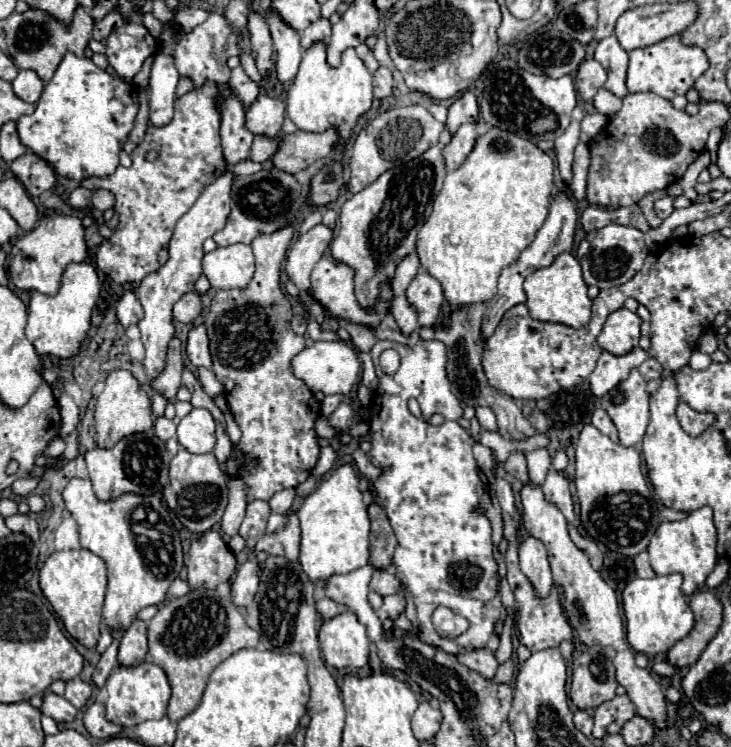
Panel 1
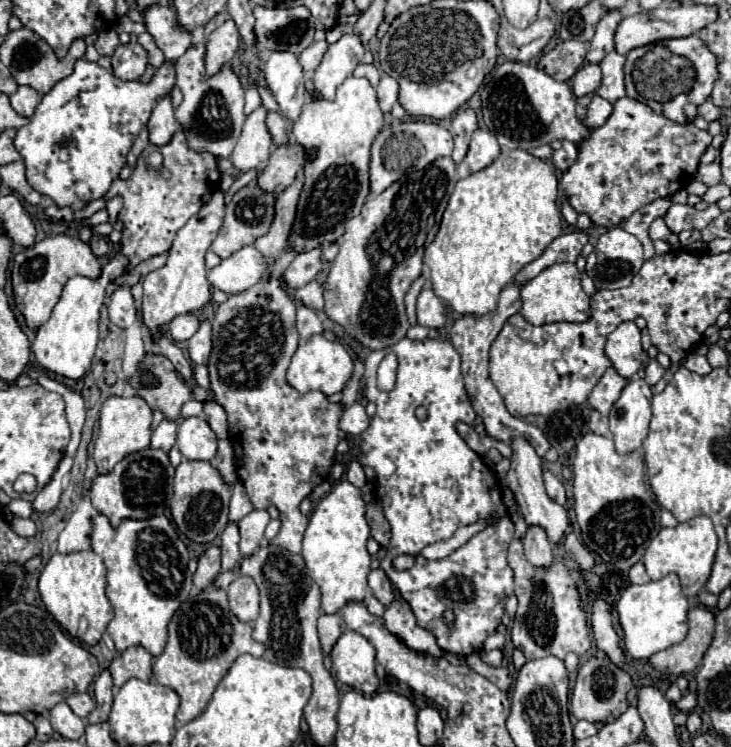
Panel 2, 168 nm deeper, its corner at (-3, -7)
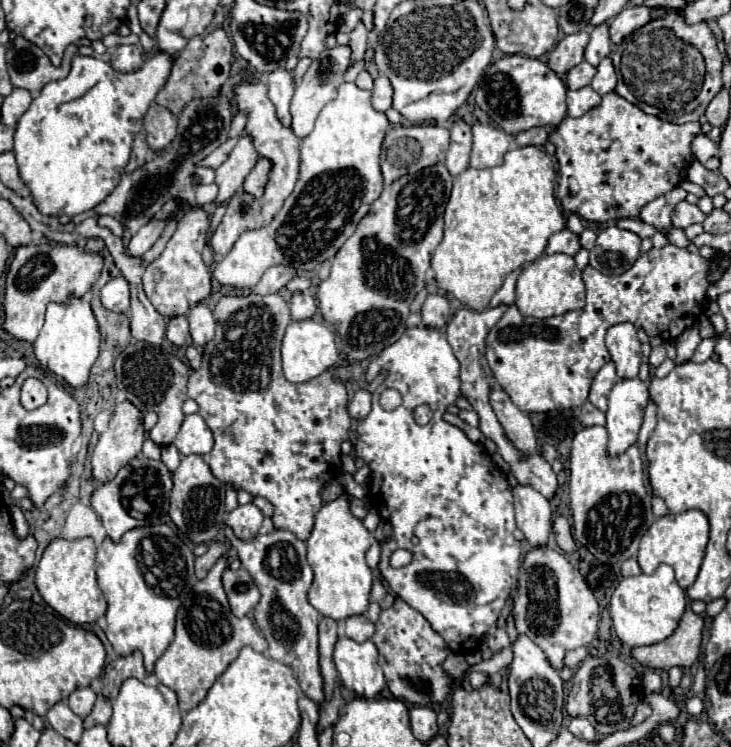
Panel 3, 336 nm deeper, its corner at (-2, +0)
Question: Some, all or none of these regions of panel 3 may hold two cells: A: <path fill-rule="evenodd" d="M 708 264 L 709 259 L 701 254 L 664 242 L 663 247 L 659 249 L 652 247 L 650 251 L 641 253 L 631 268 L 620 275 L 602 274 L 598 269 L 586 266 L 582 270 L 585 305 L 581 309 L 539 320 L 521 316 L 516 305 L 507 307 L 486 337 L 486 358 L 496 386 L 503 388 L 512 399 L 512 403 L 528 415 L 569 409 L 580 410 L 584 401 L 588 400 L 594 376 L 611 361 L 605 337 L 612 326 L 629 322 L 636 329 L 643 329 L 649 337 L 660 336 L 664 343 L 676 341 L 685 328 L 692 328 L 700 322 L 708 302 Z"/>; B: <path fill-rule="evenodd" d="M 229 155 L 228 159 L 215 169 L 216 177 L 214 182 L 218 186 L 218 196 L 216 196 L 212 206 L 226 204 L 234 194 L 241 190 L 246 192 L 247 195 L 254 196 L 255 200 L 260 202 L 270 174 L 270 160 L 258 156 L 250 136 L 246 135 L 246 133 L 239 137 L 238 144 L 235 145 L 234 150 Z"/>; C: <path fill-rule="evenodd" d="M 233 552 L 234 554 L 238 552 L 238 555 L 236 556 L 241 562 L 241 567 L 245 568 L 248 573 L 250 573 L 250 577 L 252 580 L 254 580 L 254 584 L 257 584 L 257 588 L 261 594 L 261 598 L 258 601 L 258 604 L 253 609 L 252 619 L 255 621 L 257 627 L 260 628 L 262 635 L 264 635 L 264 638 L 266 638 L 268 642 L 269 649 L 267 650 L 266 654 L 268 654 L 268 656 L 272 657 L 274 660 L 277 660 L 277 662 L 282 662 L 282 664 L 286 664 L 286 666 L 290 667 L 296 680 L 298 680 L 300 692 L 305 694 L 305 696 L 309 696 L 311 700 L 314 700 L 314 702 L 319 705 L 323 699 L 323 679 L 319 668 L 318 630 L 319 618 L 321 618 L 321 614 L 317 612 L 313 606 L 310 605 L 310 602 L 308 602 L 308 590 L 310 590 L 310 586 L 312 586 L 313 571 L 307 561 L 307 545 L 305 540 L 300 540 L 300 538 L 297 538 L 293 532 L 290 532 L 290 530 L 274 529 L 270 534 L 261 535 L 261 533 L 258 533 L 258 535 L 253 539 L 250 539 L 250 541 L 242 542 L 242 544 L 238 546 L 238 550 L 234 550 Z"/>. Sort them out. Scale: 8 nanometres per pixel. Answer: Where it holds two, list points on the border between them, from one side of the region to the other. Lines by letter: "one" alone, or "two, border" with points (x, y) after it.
A: one
B: two, border (259, 157), (242, 180), (242, 189)
C: one

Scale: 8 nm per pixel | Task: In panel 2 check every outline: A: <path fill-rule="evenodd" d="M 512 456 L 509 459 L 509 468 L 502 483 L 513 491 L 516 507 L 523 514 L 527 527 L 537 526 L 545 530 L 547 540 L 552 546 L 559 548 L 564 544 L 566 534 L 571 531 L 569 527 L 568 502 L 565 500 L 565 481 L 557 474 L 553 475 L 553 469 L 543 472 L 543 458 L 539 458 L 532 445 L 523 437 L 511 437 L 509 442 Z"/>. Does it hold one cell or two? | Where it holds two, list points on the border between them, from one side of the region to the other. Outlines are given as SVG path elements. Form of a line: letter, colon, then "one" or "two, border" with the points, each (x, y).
A: two, border (543, 472), (542, 479), (545, 491), (557, 502), (566, 506)

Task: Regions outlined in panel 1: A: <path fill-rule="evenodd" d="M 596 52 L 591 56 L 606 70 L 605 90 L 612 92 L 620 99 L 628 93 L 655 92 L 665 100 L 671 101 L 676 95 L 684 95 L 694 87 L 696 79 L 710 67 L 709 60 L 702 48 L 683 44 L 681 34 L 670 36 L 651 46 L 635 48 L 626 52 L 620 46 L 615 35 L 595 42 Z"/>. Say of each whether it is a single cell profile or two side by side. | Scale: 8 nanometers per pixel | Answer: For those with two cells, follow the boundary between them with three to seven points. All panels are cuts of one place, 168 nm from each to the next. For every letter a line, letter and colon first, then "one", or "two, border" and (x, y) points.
A: two, border (628, 52), (625, 77), (625, 88), (628, 92)

